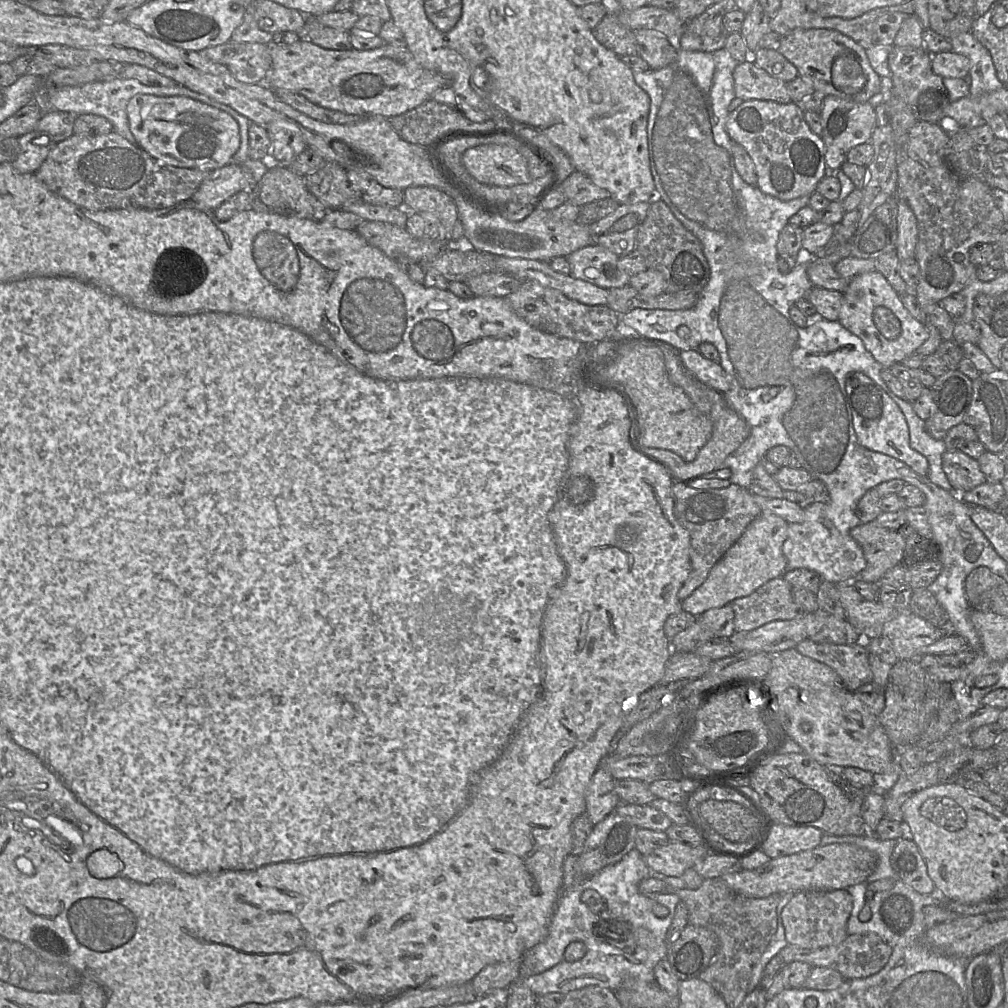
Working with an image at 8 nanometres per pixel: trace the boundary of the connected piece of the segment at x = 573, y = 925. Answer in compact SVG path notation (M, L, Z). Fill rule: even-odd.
M633 849L619 862L607 866L596 875L577 879L575 865L577 855L568 855L563 864L563 890L552 916L546 938L534 948L524 954L520 962L520 978L537 996L550 993L567 995L569 992L589 986L599 986L617 992L622 988L627 979L637 979L646 983L656 982L654 968L659 961L667 957L669 945L666 942L666 933L675 916L677 905L681 899L676 894L662 894L648 897L639 892L639 883L651 875L654 875L646 864L645 858L639 851ZM586 889L592 889L601 896L601 910L593 912L586 903L581 900L581 895ZM656 905L668 908L665 918L658 918L653 913ZM574 941L581 941L587 947L586 955L575 962L564 960L566 947Z

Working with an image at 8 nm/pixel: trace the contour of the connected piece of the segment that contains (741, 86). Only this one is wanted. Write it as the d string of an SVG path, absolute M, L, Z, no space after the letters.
M753 61L738 63L733 78L735 95L743 101L757 99L782 104L792 102L787 91L787 83L771 76Z

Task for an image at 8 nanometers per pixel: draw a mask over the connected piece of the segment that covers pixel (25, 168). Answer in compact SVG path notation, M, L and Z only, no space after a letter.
M38 130L24 134L18 140L19 153L10 164L22 174L36 173L56 145L48 133Z

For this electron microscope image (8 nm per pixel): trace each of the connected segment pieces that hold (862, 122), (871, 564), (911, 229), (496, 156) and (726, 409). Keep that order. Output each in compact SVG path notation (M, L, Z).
M823 96L820 112L823 126L822 139L825 144L825 161L829 172L841 169L846 161L847 153L855 146L871 140L876 126L876 110L874 103L859 103L845 100L837 96Z
M875 520L858 523L850 529L850 535L860 545L866 560L866 567L859 573L858 579L865 582L879 582L889 569L901 563L905 549L903 537L891 529L879 526Z
M898 201L897 226L896 254L899 260L915 258L918 224L915 214L905 201Z
M483 144L462 154L468 173L477 181L494 186L512 187L533 181L525 157L515 148L502 144Z
M682 367L670 369L670 380L681 387L689 396L695 407L703 414L710 417L713 424L713 432L707 443L699 450L697 457L691 461L685 461L676 453L660 448L639 448L646 454L650 454L660 460L672 475L674 481L690 481L696 476L712 472L717 469L730 467L729 455L739 456L752 445L749 437L750 427L747 422L727 403L724 394L705 385L694 377L688 377Z

